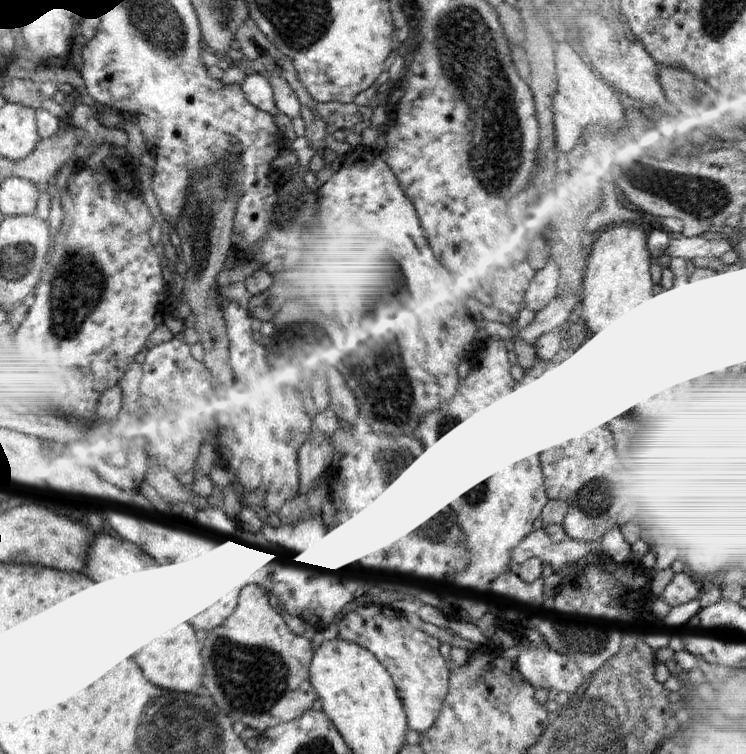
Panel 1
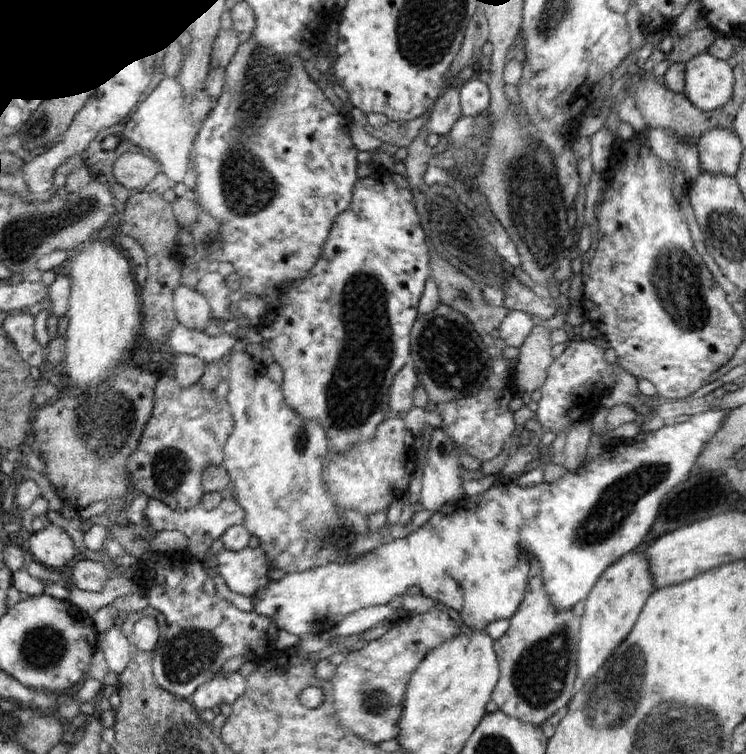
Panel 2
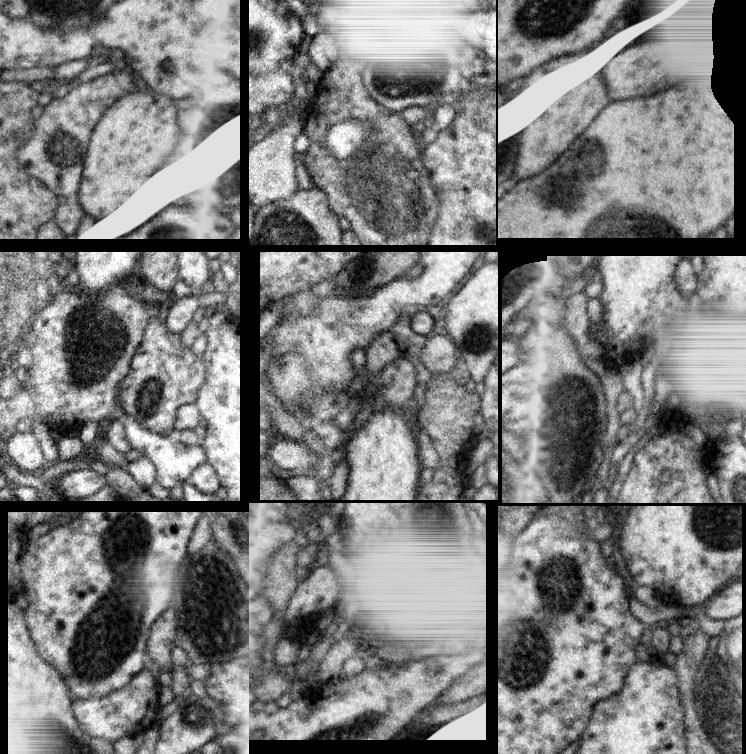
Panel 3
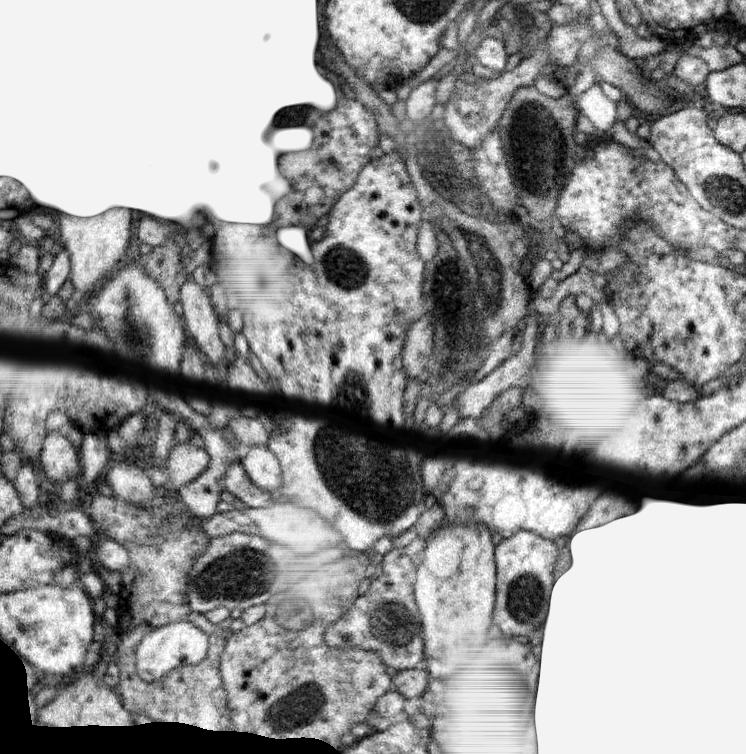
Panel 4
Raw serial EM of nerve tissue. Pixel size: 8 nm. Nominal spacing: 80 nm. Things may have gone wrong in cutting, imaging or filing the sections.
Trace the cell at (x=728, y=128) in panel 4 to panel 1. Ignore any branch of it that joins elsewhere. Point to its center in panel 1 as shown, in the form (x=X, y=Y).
(x=18, y=197)

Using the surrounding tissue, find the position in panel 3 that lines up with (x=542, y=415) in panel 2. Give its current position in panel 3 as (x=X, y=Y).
(x=277, y=643)

